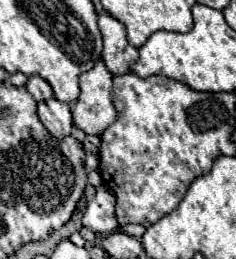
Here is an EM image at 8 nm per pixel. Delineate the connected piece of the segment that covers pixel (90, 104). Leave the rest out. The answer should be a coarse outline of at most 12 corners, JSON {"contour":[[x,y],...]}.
{"contour":[[98,60],[80,76],[72,106],[78,128],[102,134],[116,108],[112,76]]}

